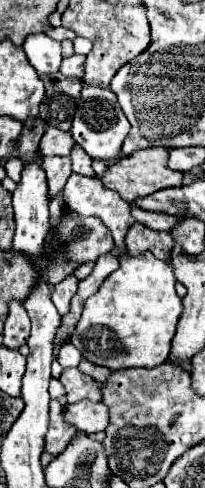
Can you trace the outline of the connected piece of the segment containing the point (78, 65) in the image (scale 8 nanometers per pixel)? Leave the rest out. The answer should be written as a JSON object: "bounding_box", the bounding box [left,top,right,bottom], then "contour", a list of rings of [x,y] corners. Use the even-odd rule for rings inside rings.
{"bounding_box":[60,54,86,78],"contour":[[[74,54],[70,58],[64,58],[62,60],[62,66],[60,66],[60,72],[64,76],[82,78],[82,74],[84,74],[84,60],[86,60],[86,56],[80,56],[80,54]]]}

